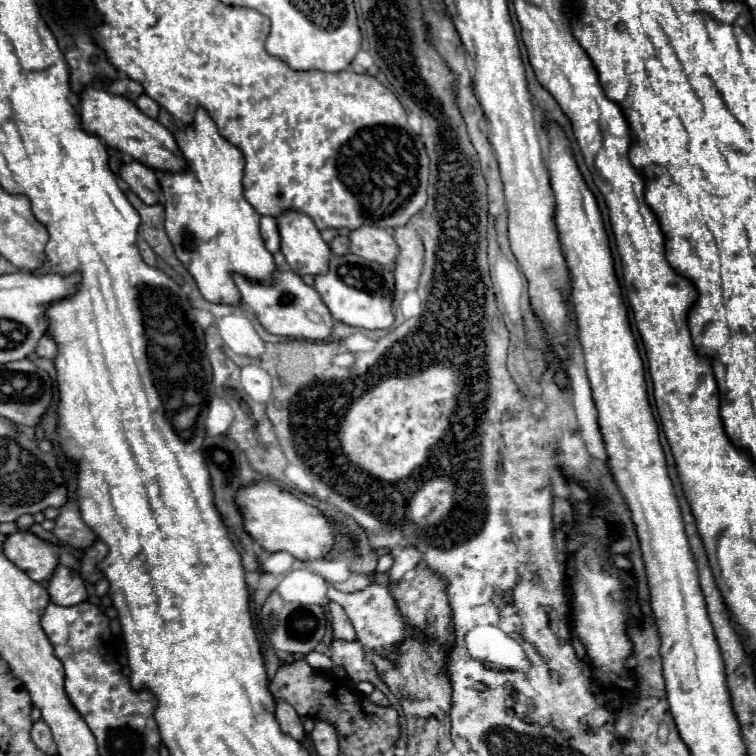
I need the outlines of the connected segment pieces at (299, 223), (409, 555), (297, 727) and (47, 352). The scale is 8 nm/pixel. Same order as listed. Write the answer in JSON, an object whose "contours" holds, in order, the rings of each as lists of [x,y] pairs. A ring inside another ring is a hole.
{"contours":[[[[286,210],[278,218],[280,252],[296,274],[322,274],[328,270],[330,246],[322,240],[314,222],[296,210]]],[[[402,548],[394,556],[394,564],[388,572],[388,580],[392,584],[412,579],[415,575],[416,566],[420,562],[420,552],[416,548]]],[[[276,700],[276,720],[278,720],[278,724],[280,724],[284,734],[292,736],[294,740],[302,740],[304,738],[302,722],[300,722],[296,710],[288,702]]],[[[44,336],[44,338],[40,338],[34,352],[38,354],[38,358],[54,358],[56,356],[56,344],[50,336]]]]}

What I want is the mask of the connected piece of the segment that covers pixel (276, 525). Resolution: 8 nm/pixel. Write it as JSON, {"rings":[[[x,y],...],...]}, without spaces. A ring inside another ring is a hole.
{"rings":[[[258,480],[238,488],[234,502],[244,518],[244,530],[268,552],[284,550],[298,560],[312,560],[324,558],[332,550],[332,522],[326,520],[318,508],[298,500],[272,482]]]}

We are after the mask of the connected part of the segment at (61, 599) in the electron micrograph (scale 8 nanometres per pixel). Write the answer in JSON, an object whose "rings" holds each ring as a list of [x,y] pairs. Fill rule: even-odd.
{"rings":[[[56,566],[52,578],[48,580],[48,594],[52,604],[74,606],[86,600],[86,588],[80,574],[66,566]]]}

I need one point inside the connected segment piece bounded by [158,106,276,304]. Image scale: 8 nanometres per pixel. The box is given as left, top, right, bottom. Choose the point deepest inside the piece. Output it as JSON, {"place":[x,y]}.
{"place":[214,229]}

